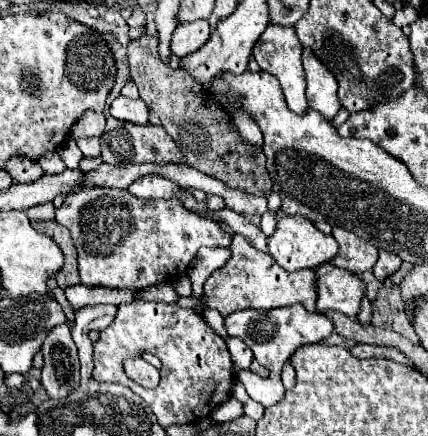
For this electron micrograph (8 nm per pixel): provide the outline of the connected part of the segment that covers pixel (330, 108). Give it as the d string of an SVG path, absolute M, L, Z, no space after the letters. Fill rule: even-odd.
M302 50L302 64L306 72L308 106L318 110L328 122L332 122L340 110L340 102L336 98L338 84L332 72L324 64L320 64L320 60L316 60L316 56L310 50Z

